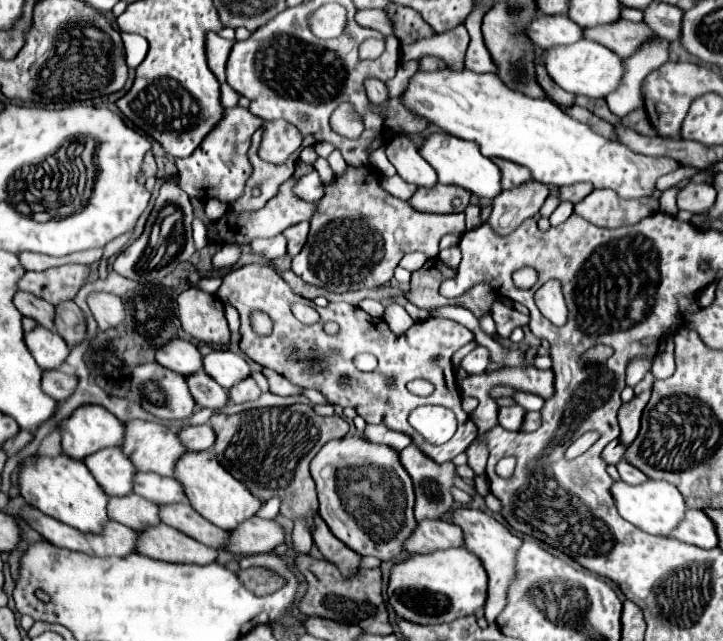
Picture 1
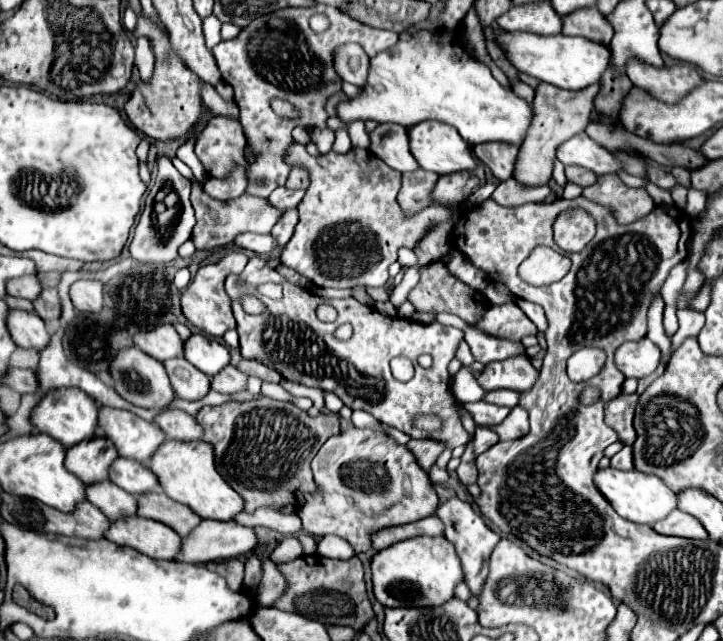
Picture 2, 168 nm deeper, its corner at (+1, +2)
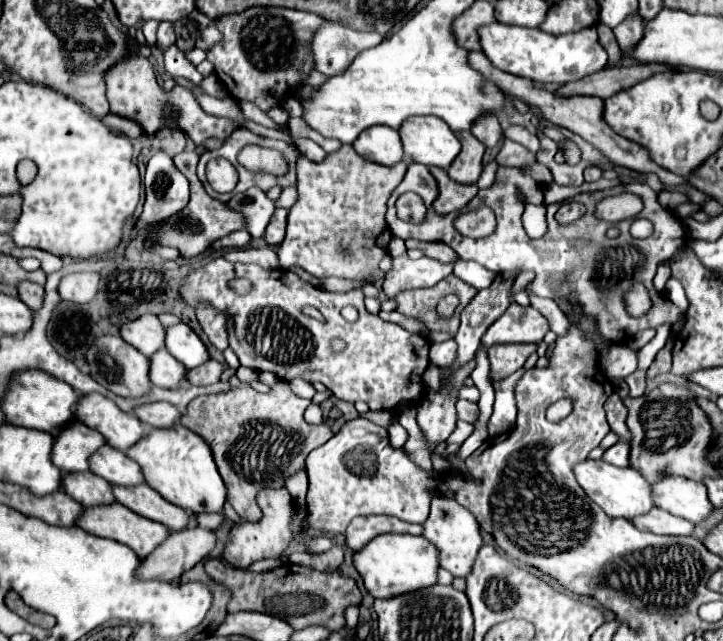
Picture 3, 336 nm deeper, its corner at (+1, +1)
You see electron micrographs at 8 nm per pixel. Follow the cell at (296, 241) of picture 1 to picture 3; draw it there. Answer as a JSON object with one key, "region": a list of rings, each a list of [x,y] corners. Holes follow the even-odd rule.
{"region":[[[277,208],[277,212],[273,214],[273,220],[269,222],[269,226],[265,230],[265,242],[269,246],[279,246],[281,240],[285,238],[287,214],[289,214],[289,210],[285,210],[285,208]]]}

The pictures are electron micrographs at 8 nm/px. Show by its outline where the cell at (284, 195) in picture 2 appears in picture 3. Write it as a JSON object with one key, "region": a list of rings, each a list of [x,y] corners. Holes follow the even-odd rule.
{"region":[[[249,188],[243,194],[235,194],[229,200],[231,208],[237,208],[239,212],[245,212],[247,218],[247,230],[253,238],[261,238],[273,212],[275,212],[275,200],[271,200],[261,188]]]}

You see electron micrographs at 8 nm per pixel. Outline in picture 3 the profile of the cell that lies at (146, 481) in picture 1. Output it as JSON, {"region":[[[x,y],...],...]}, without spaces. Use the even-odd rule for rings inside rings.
{"region":[[[105,446],[101,448],[101,452],[93,454],[91,472],[95,472],[97,476],[117,486],[145,484],[141,466],[133,458],[129,458],[125,452],[117,452],[117,448],[111,448],[111,446]]]}

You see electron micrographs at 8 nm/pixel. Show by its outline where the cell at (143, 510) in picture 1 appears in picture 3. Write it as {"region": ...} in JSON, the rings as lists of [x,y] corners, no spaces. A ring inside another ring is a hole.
{"region":[[[81,472],[81,476],[65,476],[65,492],[73,496],[85,508],[115,504],[113,486],[93,472]]]}

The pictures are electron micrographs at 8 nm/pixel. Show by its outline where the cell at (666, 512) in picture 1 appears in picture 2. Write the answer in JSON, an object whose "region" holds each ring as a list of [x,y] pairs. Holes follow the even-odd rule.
{"region":[[[613,467],[595,471],[595,487],[603,493],[603,497],[611,503],[611,507],[625,517],[627,521],[651,525],[663,517],[667,517],[677,507],[677,495],[655,475],[645,475],[643,471],[619,471]]]}

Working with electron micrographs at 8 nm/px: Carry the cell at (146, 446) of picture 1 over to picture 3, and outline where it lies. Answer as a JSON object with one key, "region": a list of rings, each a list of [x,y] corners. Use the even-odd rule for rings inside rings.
{"region":[[[89,394],[81,398],[77,420],[101,432],[107,444],[121,452],[127,452],[149,432],[149,428],[137,416],[123,412],[113,400],[101,394]]]}

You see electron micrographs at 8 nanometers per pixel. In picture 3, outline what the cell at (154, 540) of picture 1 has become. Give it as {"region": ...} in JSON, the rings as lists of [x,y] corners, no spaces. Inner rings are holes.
{"region":[[[109,504],[109,506],[101,506],[101,508],[85,508],[85,516],[81,518],[79,528],[83,528],[85,532],[93,534],[93,536],[101,536],[101,538],[111,538],[115,542],[121,542],[125,546],[129,546],[131,550],[137,552],[137,556],[141,560],[145,560],[159,544],[163,544],[169,536],[169,530],[159,524],[159,522],[151,522],[135,512],[131,512],[129,508],[125,508],[123,504]]]}

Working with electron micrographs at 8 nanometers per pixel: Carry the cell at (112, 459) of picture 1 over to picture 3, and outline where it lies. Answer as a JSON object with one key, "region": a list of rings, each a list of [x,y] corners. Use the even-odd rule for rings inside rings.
{"region":[[[69,424],[69,428],[65,428],[65,432],[61,432],[61,436],[57,436],[55,440],[53,462],[57,462],[61,472],[65,474],[87,472],[93,452],[97,452],[105,444],[107,440],[85,424]]]}

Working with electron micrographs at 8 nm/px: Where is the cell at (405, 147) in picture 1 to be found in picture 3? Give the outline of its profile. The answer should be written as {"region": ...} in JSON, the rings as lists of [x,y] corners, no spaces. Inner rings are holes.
{"region":[[[389,126],[367,128],[353,142],[353,148],[367,160],[383,164],[383,166],[395,166],[405,160],[401,136],[397,130],[393,130]]]}

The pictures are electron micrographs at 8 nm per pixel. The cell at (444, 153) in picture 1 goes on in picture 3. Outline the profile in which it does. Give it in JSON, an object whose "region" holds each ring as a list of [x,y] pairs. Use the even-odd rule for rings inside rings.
{"region":[[[413,116],[399,128],[405,156],[427,168],[437,166],[447,170],[459,156],[461,142],[437,116]]]}

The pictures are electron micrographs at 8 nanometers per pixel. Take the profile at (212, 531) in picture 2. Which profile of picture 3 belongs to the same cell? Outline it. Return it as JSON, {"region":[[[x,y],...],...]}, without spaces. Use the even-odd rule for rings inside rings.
{"region":[[[193,526],[181,532],[173,532],[165,544],[157,546],[157,550],[141,562],[141,576],[179,580],[183,572],[205,560],[215,544],[217,536],[209,528]]]}

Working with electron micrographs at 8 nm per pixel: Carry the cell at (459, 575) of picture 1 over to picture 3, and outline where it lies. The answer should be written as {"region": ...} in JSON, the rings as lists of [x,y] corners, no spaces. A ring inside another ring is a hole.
{"region":[[[389,534],[377,536],[377,540],[371,540],[365,548],[361,548],[361,552],[355,552],[353,564],[363,576],[365,588],[373,598],[393,598],[437,584],[439,550],[421,536]]]}

